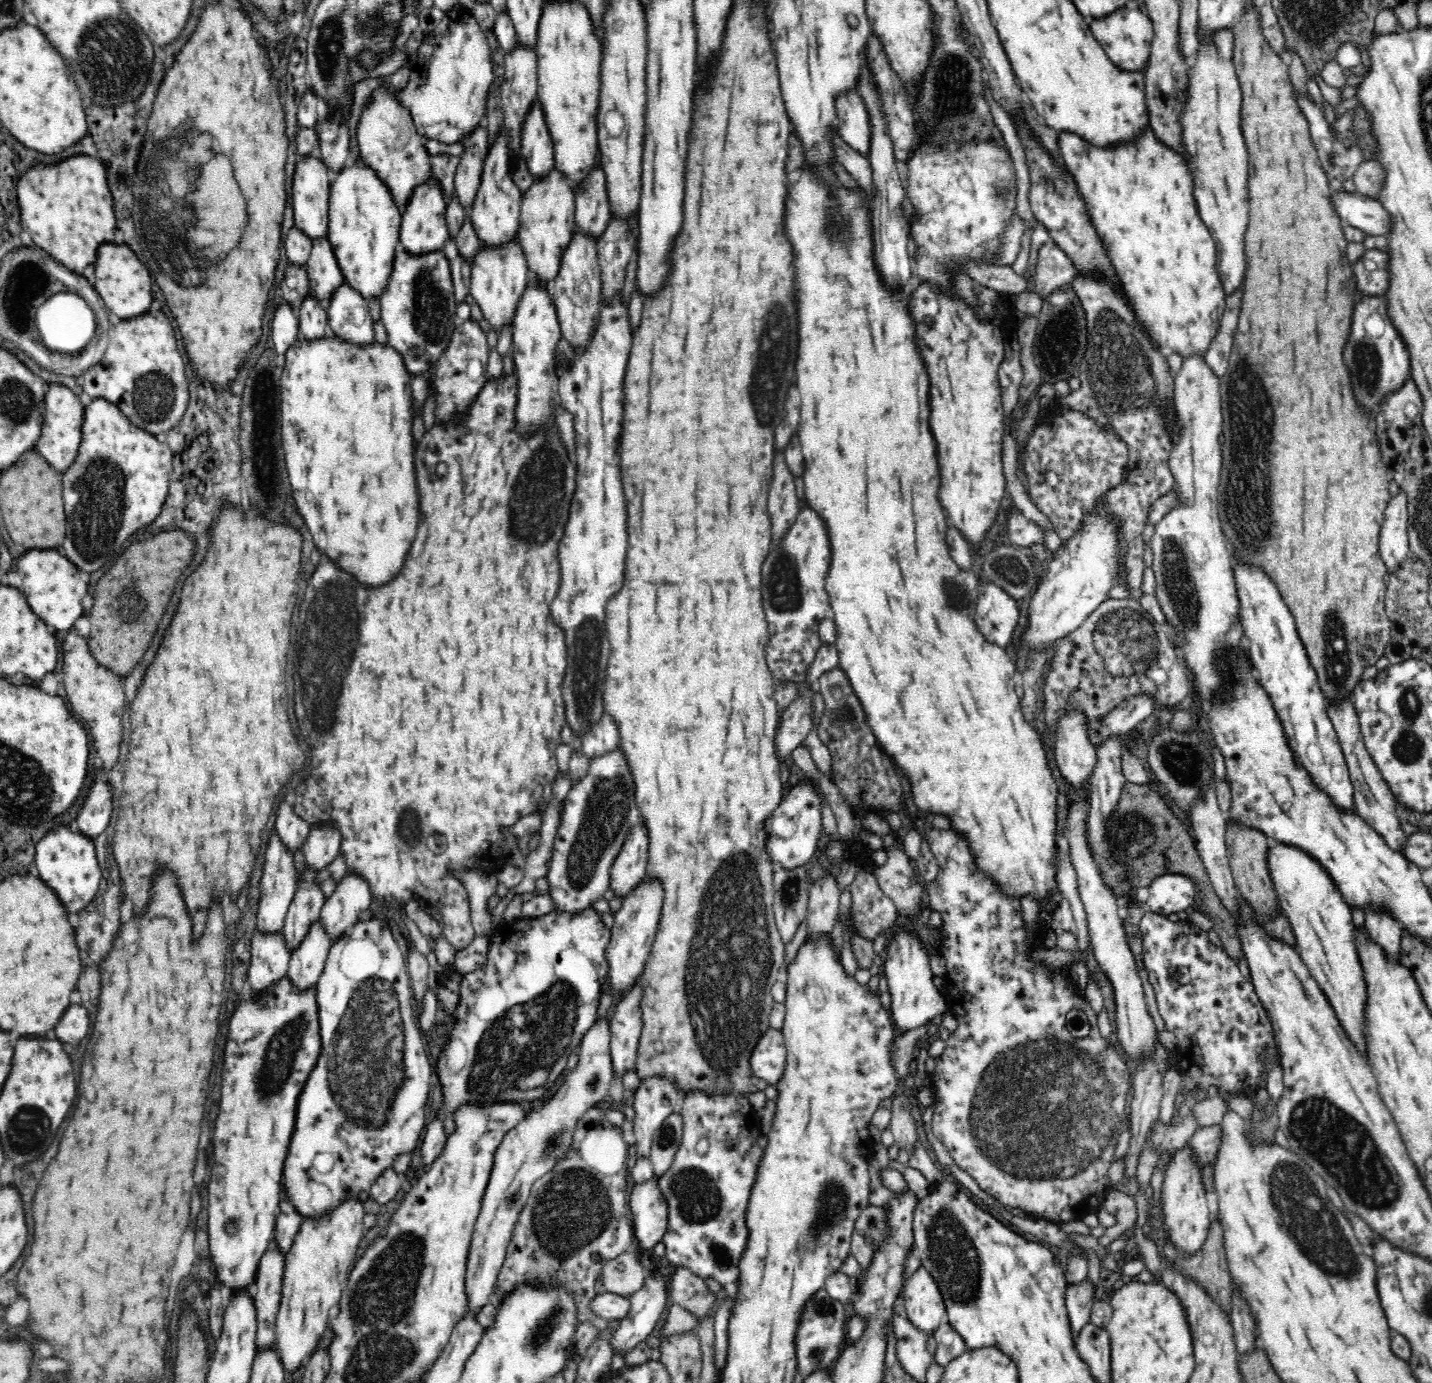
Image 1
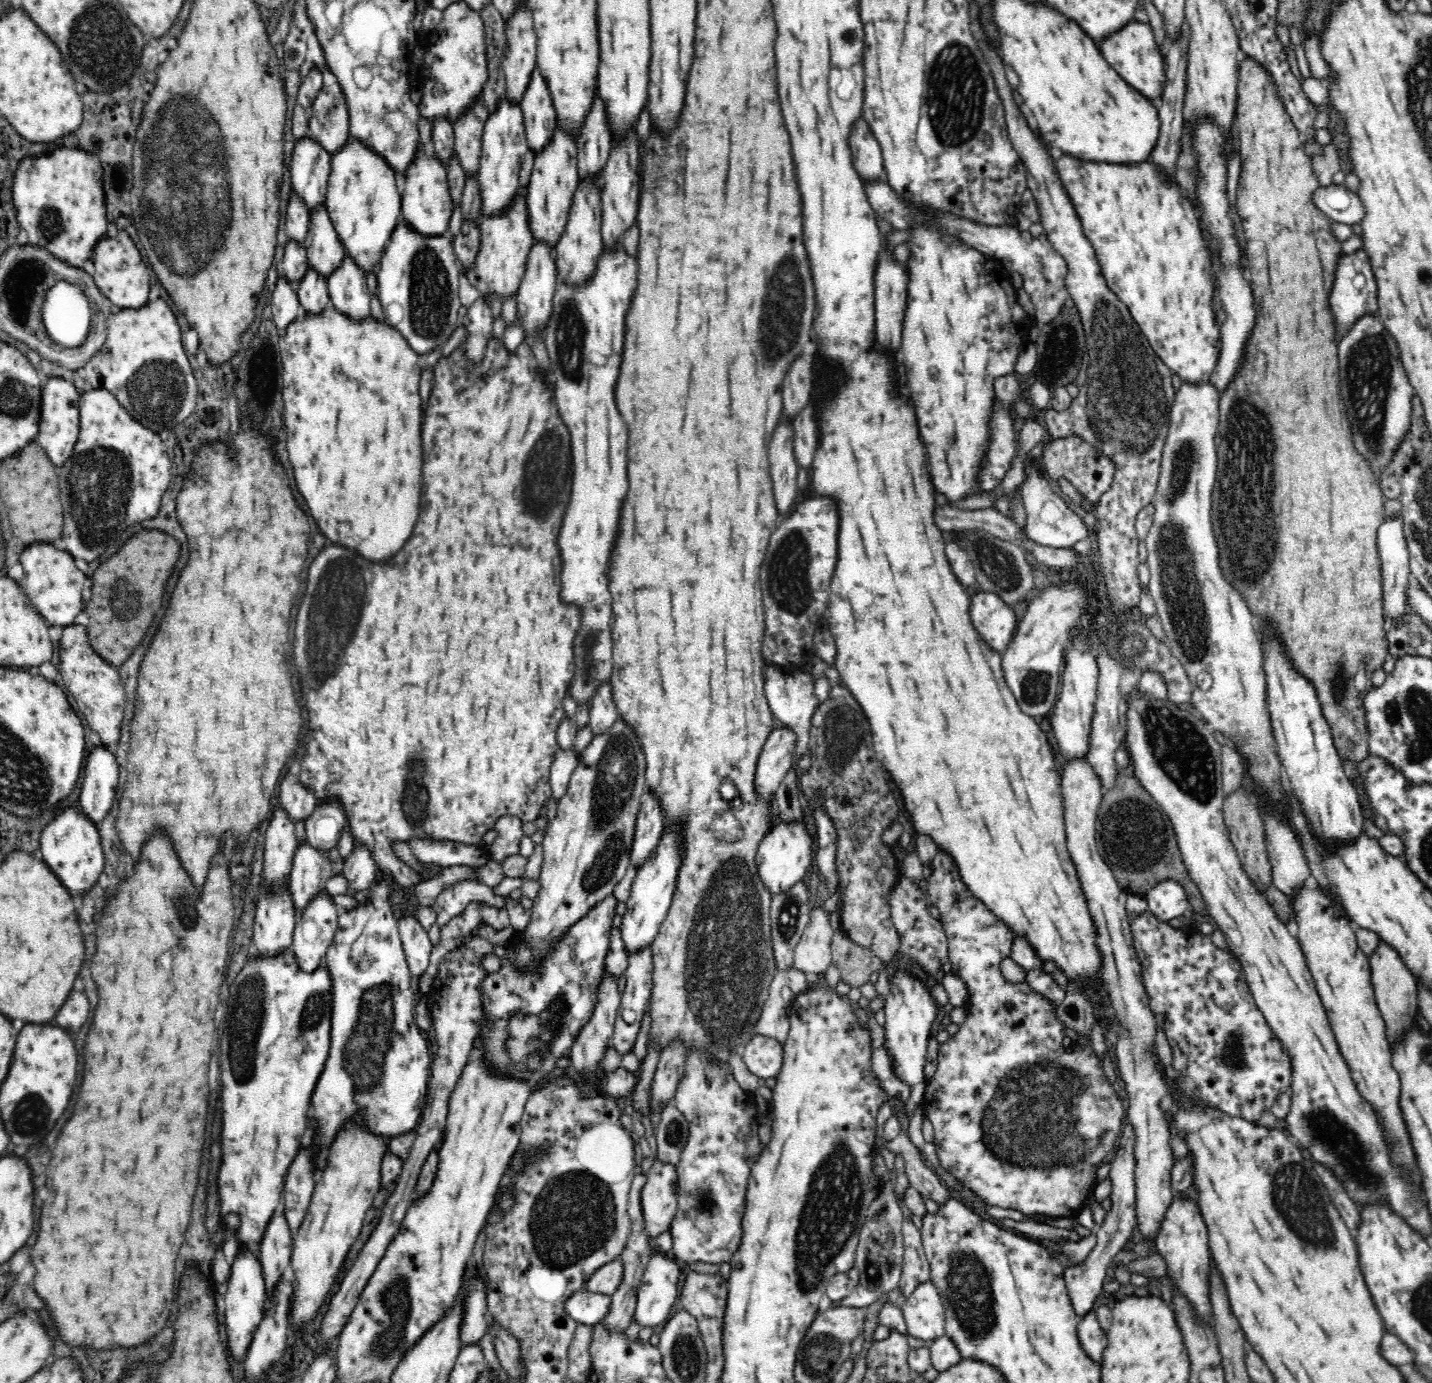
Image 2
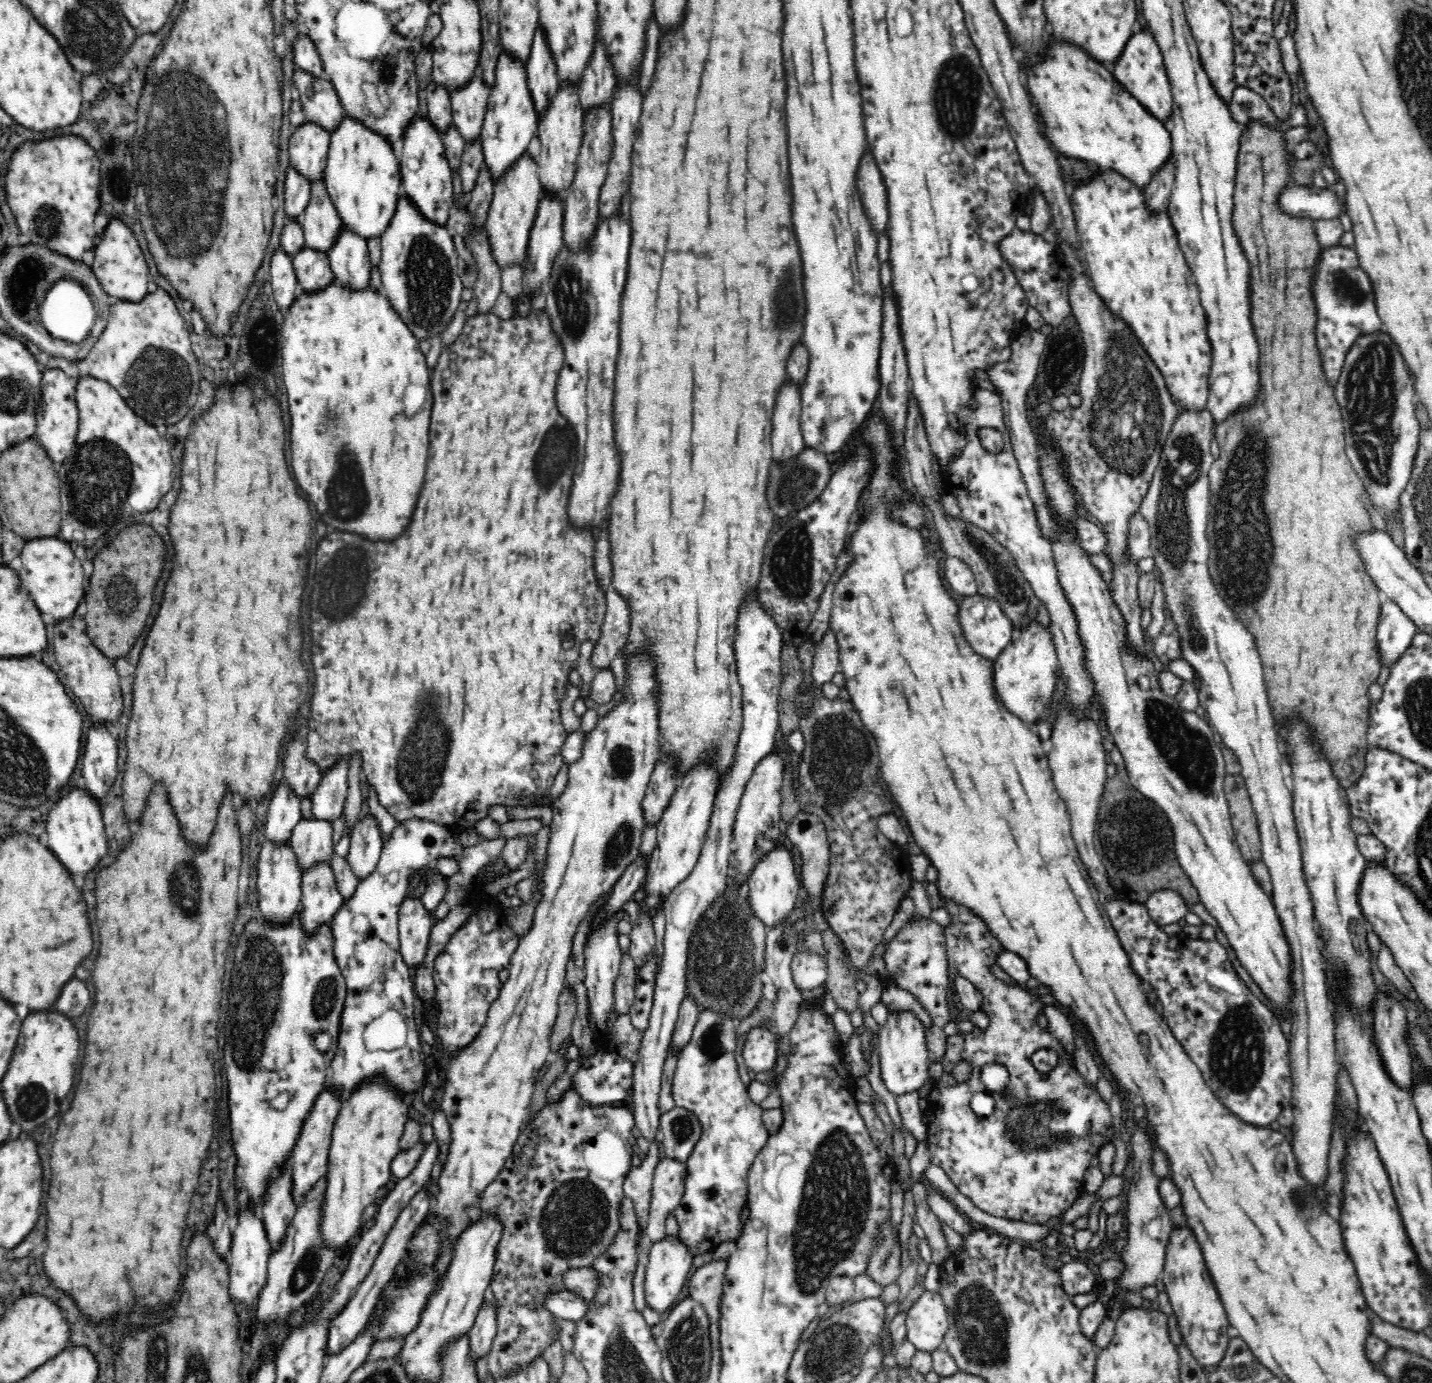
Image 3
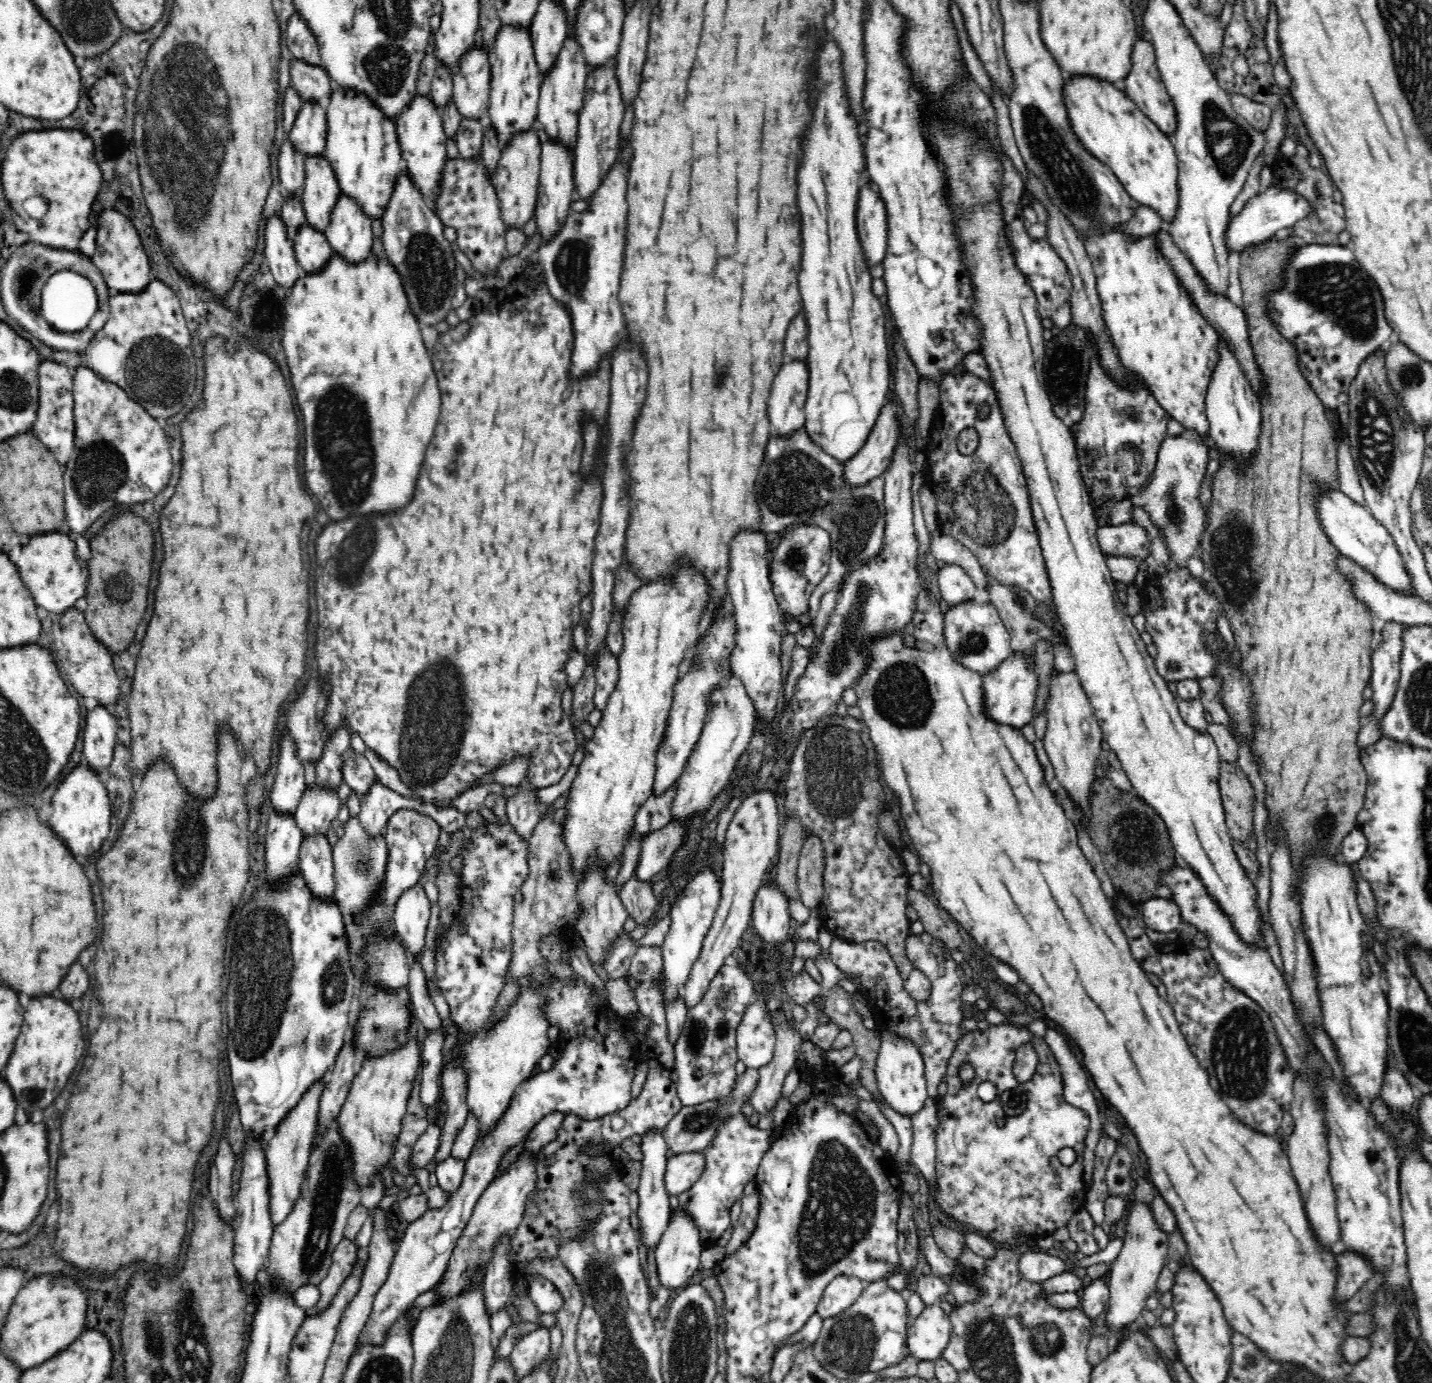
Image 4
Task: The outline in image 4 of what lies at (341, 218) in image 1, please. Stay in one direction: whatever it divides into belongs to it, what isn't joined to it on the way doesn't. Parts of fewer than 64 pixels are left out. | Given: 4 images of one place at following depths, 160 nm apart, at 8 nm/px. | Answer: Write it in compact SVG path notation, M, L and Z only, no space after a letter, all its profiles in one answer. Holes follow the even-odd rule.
M337 84L332 88L330 103L326 110L327 132L323 155L330 161L336 173L341 192L356 198L363 212L370 218L382 216L390 200L390 194L394 192L396 178L405 168L394 119L386 117L382 109L374 105L365 94L349 91L347 87Z

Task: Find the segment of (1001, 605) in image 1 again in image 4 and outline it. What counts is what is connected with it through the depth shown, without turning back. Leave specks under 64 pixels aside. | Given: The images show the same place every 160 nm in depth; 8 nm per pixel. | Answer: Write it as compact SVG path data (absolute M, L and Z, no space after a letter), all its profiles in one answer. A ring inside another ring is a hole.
M970 601L953 605L944 614L944 643L958 665L981 677L998 668L1011 655L1011 636L992 603Z

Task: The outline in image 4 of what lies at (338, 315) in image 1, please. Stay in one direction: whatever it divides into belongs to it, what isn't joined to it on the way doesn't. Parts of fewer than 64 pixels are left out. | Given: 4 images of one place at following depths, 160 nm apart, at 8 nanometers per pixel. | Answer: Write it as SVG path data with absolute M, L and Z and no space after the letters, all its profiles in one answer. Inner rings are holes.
M340 192L328 226L323 230L333 251L350 262L368 258L373 250L372 218L363 212L356 198Z

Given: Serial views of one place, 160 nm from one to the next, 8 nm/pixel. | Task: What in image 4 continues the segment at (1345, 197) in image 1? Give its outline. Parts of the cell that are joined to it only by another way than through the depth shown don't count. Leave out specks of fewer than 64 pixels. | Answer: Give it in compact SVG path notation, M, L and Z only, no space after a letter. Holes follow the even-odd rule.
M1270 186L1247 200L1242 210L1228 222L1228 228L1224 232L1224 243L1229 254L1244 254L1246 250L1260 246L1275 235L1284 233L1292 224L1306 218L1308 214L1310 214L1310 204L1306 198L1294 190Z

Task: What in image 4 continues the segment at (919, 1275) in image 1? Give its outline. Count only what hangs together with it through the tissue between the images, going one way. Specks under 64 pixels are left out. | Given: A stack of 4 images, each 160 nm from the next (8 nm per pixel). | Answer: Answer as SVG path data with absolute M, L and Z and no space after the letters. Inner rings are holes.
M937 1303L928 1305L908 1327L906 1348L918 1361L937 1361L942 1358L952 1333L949 1314Z

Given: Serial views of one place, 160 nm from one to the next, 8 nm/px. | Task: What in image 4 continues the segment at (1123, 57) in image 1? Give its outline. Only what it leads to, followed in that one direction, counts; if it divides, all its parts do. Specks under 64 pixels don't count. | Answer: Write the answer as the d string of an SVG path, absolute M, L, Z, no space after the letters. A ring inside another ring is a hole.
M1147 38L1138 40L1134 44L1131 59L1131 69L1124 79L1125 88L1123 91L1128 95L1130 100L1133 100L1136 107L1148 119L1158 125L1158 128L1163 133L1166 133L1168 138L1172 138L1177 127L1176 110L1156 66L1155 54L1151 42Z

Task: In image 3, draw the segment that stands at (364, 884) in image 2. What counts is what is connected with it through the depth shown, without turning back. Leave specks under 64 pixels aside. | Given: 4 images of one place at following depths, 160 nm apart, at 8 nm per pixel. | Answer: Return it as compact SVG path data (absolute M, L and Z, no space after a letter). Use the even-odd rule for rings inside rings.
M370 810L352 827L347 861L353 873L361 880L365 879L378 864L383 834L379 820Z

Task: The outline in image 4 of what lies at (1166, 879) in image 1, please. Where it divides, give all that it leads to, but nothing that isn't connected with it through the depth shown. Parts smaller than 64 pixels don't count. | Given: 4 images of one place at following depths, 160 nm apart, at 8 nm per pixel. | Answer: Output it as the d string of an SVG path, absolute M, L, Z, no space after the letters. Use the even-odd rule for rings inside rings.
M1154 897L1139 904L1140 916L1148 929L1158 933L1172 933L1182 928L1178 905L1168 898Z

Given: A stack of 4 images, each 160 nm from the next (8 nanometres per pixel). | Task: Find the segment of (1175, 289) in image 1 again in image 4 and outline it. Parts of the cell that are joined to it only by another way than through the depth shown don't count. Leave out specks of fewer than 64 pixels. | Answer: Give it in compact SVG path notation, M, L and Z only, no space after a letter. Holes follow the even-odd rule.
M1110 229L1103 235L1090 235L1083 242L1094 267L1105 326L1110 331L1113 345L1128 374L1152 393L1170 418L1177 420L1185 429L1196 431L1200 437L1208 438L1209 420L1205 400L1210 379L1219 361L1218 335L1202 317L1202 313L1198 313L1190 295L1174 275L1170 263L1155 248L1157 244L1154 239L1148 236L1130 241L1122 229Z

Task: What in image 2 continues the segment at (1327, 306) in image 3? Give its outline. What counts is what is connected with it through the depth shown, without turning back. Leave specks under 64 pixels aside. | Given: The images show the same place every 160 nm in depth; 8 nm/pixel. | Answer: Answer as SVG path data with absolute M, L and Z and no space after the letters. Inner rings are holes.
M1362 248L1356 250L1352 255L1340 256L1338 268L1334 274L1336 274L1336 278L1334 278L1336 282L1334 282L1334 288L1332 288L1327 302L1330 302L1328 306L1332 311L1332 317L1334 317L1334 343L1337 346L1359 318L1366 315L1376 315L1379 308L1375 276L1372 273L1366 252Z

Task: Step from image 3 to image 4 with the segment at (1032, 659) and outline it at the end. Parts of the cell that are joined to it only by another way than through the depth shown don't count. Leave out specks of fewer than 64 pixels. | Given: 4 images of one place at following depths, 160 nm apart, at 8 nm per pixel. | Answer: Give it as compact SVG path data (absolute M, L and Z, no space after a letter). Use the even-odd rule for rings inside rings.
M1011 655L998 665L996 670L982 677L982 699L984 699L984 715L988 719L1015 729L1022 729L1032 721L1034 700L1036 700L1036 686L1038 679L1034 677L1035 668L1028 665L1022 655Z

